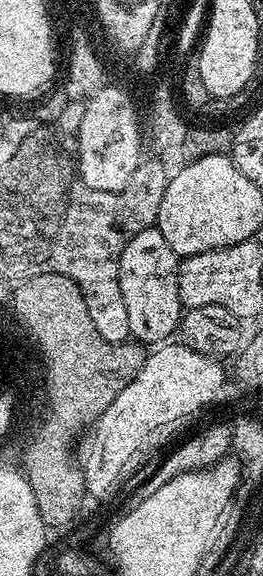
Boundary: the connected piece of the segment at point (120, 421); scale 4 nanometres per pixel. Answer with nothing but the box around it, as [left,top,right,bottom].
[82,342,226,502]

